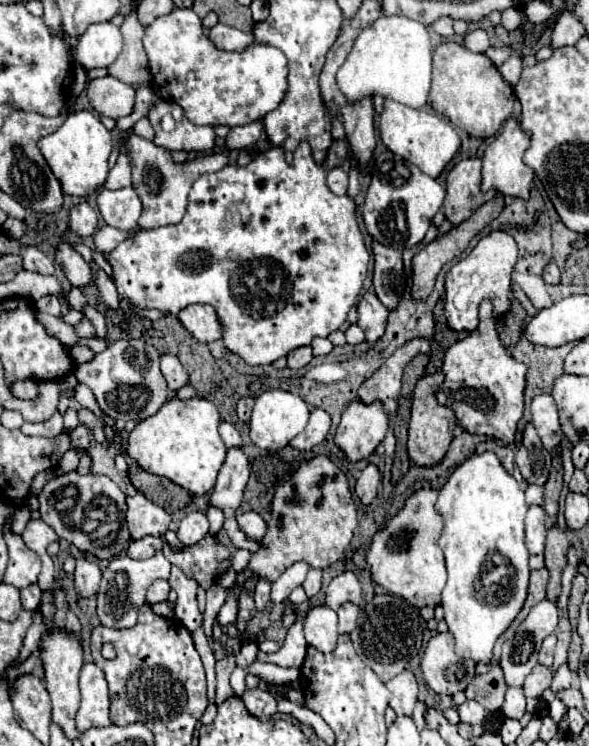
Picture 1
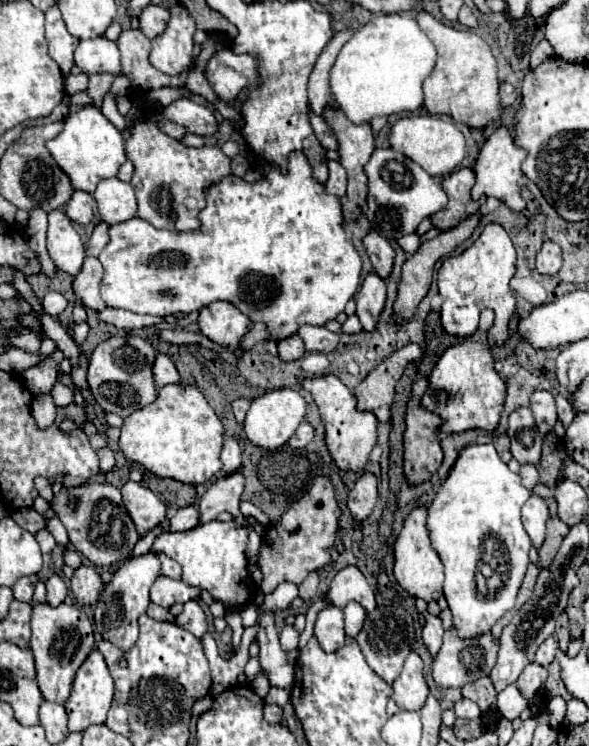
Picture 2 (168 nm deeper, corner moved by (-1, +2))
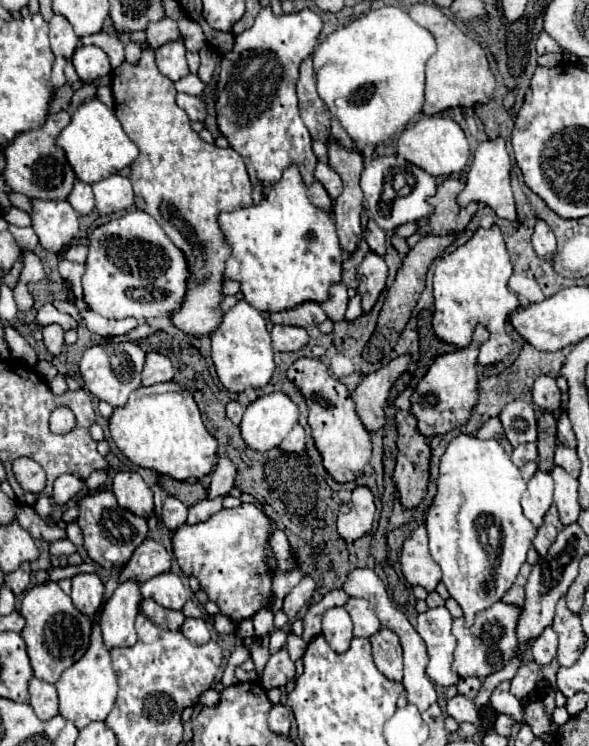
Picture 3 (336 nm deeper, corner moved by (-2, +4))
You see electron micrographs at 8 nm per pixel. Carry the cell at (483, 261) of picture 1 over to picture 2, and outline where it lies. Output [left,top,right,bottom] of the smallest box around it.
[438,223,516,345]

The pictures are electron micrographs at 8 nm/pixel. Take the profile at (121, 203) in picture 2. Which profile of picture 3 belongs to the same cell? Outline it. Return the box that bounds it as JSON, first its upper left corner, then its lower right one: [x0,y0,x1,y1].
[93,173,133,215]

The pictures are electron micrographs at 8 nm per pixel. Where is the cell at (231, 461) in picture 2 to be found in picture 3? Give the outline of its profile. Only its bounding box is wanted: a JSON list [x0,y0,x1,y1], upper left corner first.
[209,457,237,497]

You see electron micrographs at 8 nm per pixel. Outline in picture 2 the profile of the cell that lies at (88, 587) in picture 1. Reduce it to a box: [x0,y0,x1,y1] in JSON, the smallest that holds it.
[72,567,104,605]

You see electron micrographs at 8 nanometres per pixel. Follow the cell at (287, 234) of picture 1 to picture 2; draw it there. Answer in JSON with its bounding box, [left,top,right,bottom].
[98,153,362,341]

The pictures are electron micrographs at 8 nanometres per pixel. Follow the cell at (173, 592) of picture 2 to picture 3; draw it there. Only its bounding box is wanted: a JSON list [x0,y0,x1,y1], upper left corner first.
[141,573,193,609]

